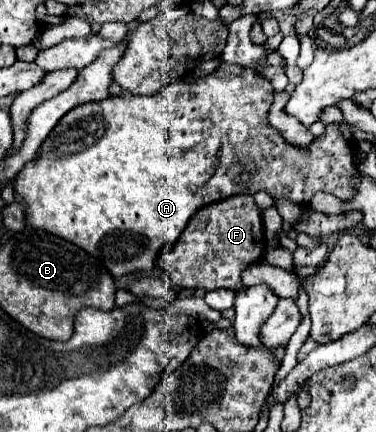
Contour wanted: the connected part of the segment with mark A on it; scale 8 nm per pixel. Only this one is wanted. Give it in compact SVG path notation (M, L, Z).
M222 62L220 68L208 76L196 76L196 78L184 76L182 80L176 80L176 82L164 86L160 92L156 92L152 96L122 94L122 96L110 96L100 102L86 102L86 104L76 106L48 134L48 138L44 140L44 144L38 150L38 156L32 162L28 162L28 166L24 166L24 170L20 170L20 174L16 176L16 194L20 198L24 198L24 202L26 202L28 224L34 228L46 230L50 234L56 234L56 236L84 248L86 252L96 256L110 270L112 276L124 276L124 274L132 274L138 270L152 270L154 260L162 252L162 248L174 244L178 240L178 236L182 234L182 230L188 226L188 220L192 218L192 214L196 214L198 210L202 210L208 204L214 204L214 202L220 202L220 200L226 200L226 198L232 198L238 194L256 194L260 190L268 192L274 198L292 200L294 204L308 204L316 192L330 192L340 200L350 200L352 196L356 196L356 186L360 182L358 172L356 172L356 162L354 162L354 146L356 144L342 136L342 124L328 124L326 132L322 136L314 138L312 146L308 146L308 150L300 150L300 146L288 146L288 142L284 142L284 138L280 138L280 132L272 130L272 126L268 126L268 110L272 106L272 94L274 94L274 88L268 78L262 78L254 70L244 70L242 66L228 66L226 68L226 62Z

